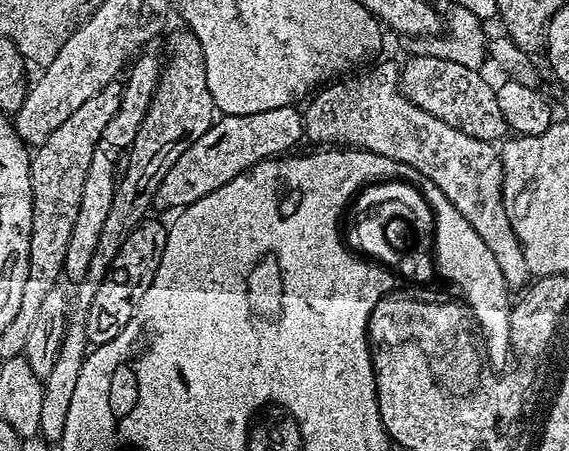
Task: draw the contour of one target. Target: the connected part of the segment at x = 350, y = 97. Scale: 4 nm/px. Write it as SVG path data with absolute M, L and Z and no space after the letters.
M377 64L370 66L375 68L362 70L367 72L360 73L355 80L342 78L327 83L309 97L310 105L304 108L302 117L305 139L311 140L314 146L349 146L361 148L364 152L384 154L384 158L392 158L395 165L436 182L448 202L452 202L452 206L456 206L456 210L468 218L468 226L472 226L472 230L484 238L484 246L492 250L492 258L496 258L500 274L504 274L507 285L514 290L521 289L531 279L531 274L524 262L520 242L510 225L508 204L502 195L502 158L499 149L489 140L472 138L448 126L448 122L440 122L440 118L428 114L428 110L420 110L420 106L416 106L402 92L399 65Z

